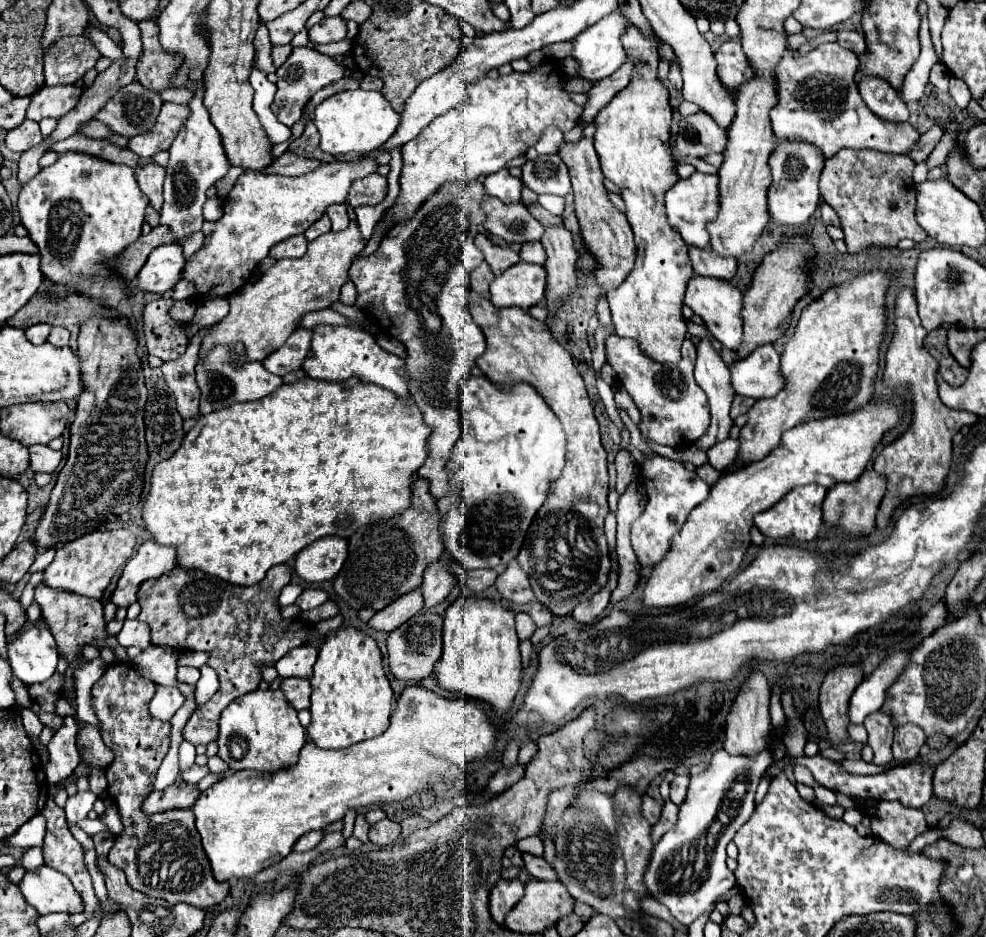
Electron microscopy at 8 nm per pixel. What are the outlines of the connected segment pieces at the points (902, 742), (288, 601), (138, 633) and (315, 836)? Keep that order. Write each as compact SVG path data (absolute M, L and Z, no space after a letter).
M906 723L894 731L892 753L896 759L914 759L924 743L924 733L918 725Z
M288 583L288 585L282 589L282 593L280 593L280 607L292 605L300 593L302 593L302 587L300 587L300 585Z
M126 619L122 631L116 635L118 643L122 647L130 647L136 645L140 649L146 649L150 645L150 629L146 629L146 623L138 621L138 619Z
M322 829L308 831L308 833L304 833L304 835L294 843L294 851L298 851L298 853L310 851L310 849L314 849L314 847L322 841L322 837L324 837L324 831L322 831Z

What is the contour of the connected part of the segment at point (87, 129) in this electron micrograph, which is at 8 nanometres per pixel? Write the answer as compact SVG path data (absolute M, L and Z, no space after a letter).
M90 119L90 121L82 123L80 133L86 135L86 137L90 137L90 139L106 139L112 131L110 131L104 123L100 123L100 121L96 121L96 119Z

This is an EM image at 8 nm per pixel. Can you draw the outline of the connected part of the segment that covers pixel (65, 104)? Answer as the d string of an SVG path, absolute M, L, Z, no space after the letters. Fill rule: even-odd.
M56 85L56 87L42 87L36 91L30 99L30 107L26 113L26 119L40 121L44 117L56 117L60 119L68 111L76 107L80 101L82 89L76 85Z

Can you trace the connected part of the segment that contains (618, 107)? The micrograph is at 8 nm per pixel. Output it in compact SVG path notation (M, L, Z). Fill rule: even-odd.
M632 25L622 33L622 47L628 53L628 61L634 63L634 75L630 75L630 83L596 115L594 125L598 129L594 135L594 147L604 177L616 183L622 191L638 257L628 279L618 289L608 291L606 297L616 335L636 339L638 347L642 347L640 351L652 361L676 363L680 359L678 347L686 335L682 299L694 269L690 267L688 247L680 233L670 227L664 209L664 193L680 179L670 149L672 107L668 101L668 89L656 75L660 47L658 35L646 35Z

